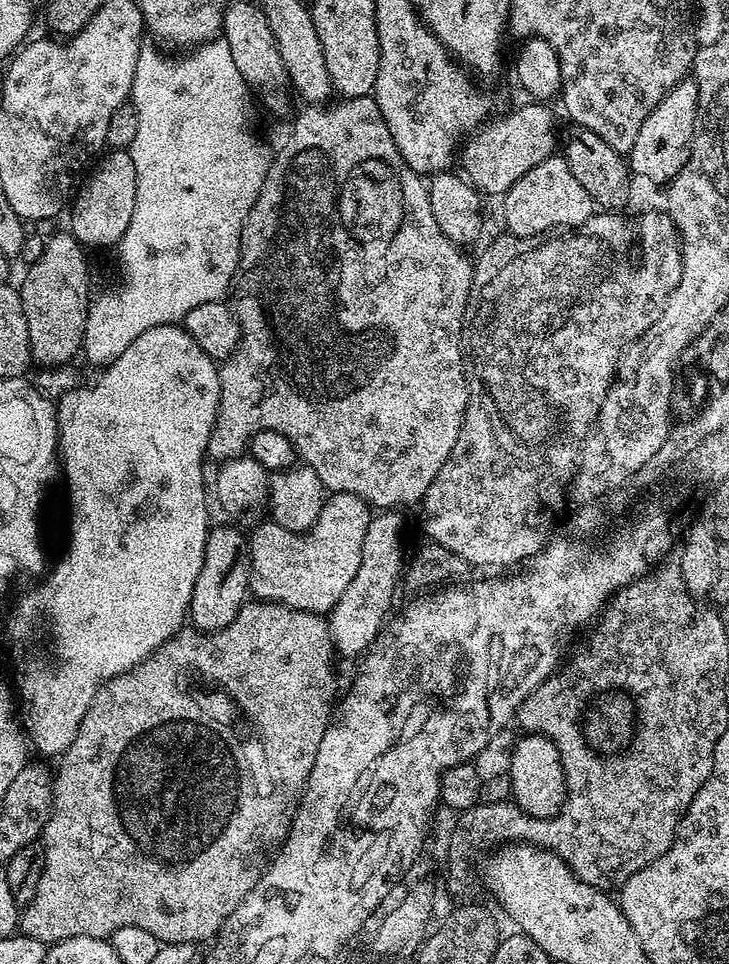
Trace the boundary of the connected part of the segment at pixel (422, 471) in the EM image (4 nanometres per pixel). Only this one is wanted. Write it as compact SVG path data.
M375 95L367 96L349 96L347 98L337 99L335 102L325 104L313 104L311 106L301 107L301 112L297 114L296 121L292 124L292 129L288 132L288 137L284 140L284 145L280 149L275 149L272 165L268 167L266 178L262 182L262 190L242 226L242 238L240 239L240 261L236 267L236 273L232 276L232 287L230 289L230 307L236 320L240 323L240 344L235 352L219 365L220 373L220 407L216 418L216 427L213 428L208 439L207 455L216 459L216 462L231 460L233 456L239 456L249 447L252 435L260 428L262 430L274 430L282 434L291 442L293 449L298 453L307 467L313 468L318 474L318 478L324 483L325 489L329 493L345 492L354 494L367 501L367 503L376 510L396 510L402 505L419 505L424 499L426 490L430 490L430 482L438 478L438 470L450 458L454 450L454 442L458 442L460 427L464 421L464 411L468 405L468 378L464 366L464 349L462 347L462 330L464 329L464 315L466 306L470 298L472 289L472 270L474 267L471 259L467 260L463 256L461 249L450 240L439 229L435 222L434 213L431 209L430 198L428 197L429 185L422 179L421 173L415 172L412 167L402 158L398 146L394 144L394 138L386 126L386 118L382 118L382 110L378 110L378 102Z

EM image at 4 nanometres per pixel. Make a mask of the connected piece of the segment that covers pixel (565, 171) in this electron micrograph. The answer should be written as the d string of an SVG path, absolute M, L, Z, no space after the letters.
M553 154L546 162L538 162L502 197L504 203L504 224L509 233L521 238L536 238L547 228L564 228L560 230L576 230L586 223L594 213L594 205L586 186L570 174L570 166L563 155Z

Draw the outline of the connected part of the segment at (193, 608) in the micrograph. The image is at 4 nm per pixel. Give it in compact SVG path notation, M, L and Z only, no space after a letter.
M228 524L221 527L215 525L209 529L202 570L195 580L194 594L188 603L187 619L191 627L199 632L216 632L230 626L230 622L238 618L240 608L250 596L248 557L245 555L246 536L238 529L231 528L236 526Z

